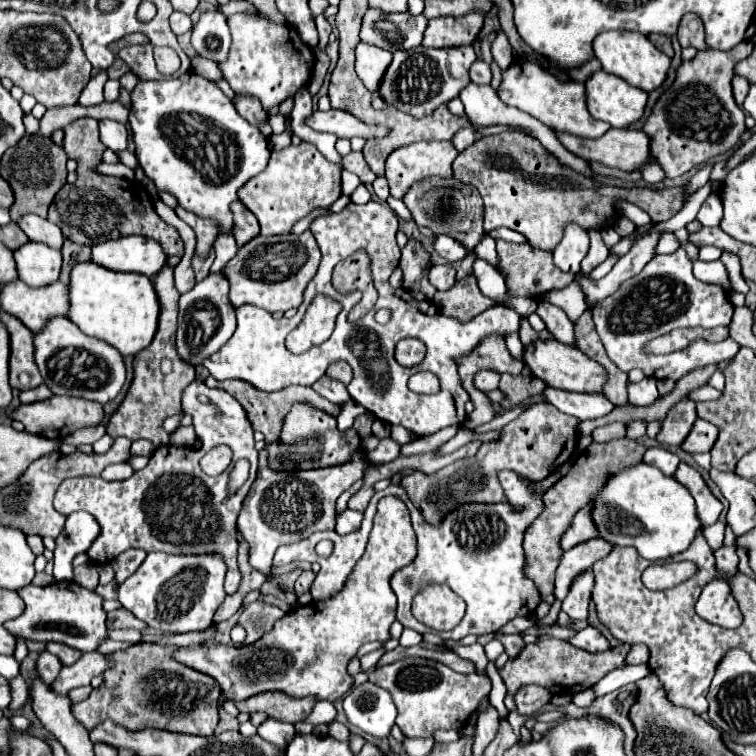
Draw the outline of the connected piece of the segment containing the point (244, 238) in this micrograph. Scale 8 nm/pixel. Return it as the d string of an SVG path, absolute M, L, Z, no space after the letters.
M234 202L232 204L232 212L234 212L234 238L238 246L244 246L248 240L252 240L254 236L260 234L258 228L258 220L256 216L242 204L242 202Z

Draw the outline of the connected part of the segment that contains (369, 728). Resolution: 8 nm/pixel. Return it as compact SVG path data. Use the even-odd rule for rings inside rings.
M364 682L344 698L344 712L350 724L376 738L388 736L396 718L390 694L372 682Z

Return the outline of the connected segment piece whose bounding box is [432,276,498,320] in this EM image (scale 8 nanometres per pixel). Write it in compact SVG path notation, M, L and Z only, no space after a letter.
M466 276L462 280L458 280L450 290L444 292L436 292L434 300L432 300L444 314L448 316L456 316L460 320L470 320L476 314L484 312L486 308L498 304L492 298L486 298L480 288L478 288L478 280L474 276Z

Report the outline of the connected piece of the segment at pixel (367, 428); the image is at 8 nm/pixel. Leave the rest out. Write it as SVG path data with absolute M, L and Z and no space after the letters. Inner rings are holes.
M370 412L358 416L358 418L356 418L356 432L358 432L362 438L368 438L368 436L372 434L372 422L374 422L374 420L376 420L376 418L374 418Z

